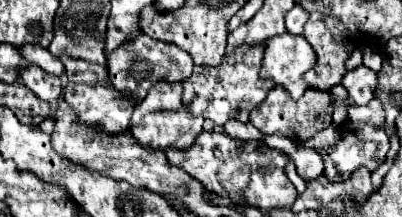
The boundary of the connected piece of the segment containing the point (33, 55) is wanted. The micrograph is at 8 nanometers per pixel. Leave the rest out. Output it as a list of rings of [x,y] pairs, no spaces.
[[[24,45],[24,47],[18,47],[18,51],[20,51],[20,55],[24,55],[24,59],[28,59],[28,63],[38,65],[42,71],[48,71],[50,75],[62,75],[64,73],[64,65],[60,63],[60,59],[54,57],[44,47]]]

